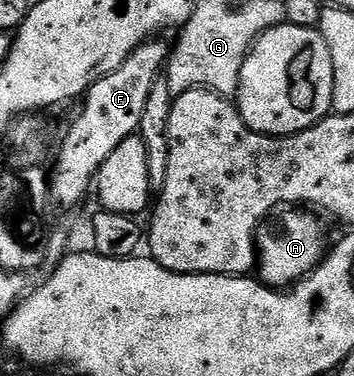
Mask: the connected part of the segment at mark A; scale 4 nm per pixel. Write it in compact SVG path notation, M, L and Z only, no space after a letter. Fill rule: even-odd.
M279 208L263 222L256 239L256 270L261 281L275 288L289 288L311 274L328 253L323 219L306 208Z

